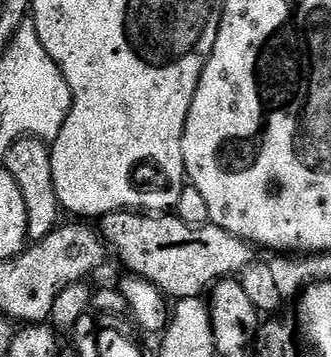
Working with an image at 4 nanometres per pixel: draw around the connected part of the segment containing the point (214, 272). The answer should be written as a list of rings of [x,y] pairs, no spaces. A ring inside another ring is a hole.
[[[111,212],[102,217],[101,235],[112,253],[119,252],[119,260],[130,275],[153,282],[172,301],[200,298],[219,280],[238,277],[256,259],[252,245],[210,222],[195,227],[175,214],[159,215],[163,214]]]

